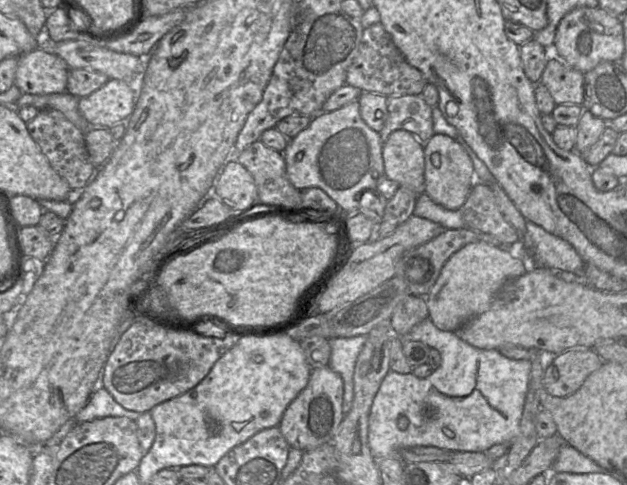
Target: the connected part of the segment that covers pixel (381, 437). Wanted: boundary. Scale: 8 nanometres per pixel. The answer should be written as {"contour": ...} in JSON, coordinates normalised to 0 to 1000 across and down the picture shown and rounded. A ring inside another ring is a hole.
{"contour":[[[684,654],[636,697],[641,709],[671,703],[697,720],[703,730],[703,753],[675,781],[657,769],[638,771],[625,763],[616,771],[595,823],[587,866],[587,918],[600,953],[636,942],[636,930],[648,922],[694,920],[721,932],[774,932],[791,915],[812,913],[823,901],[844,796],[848,755],[844,740],[812,740],[791,720],[759,718],[732,697],[727,685],[702,680]],[[640,858],[651,864],[646,885],[640,885],[633,872]]]}

